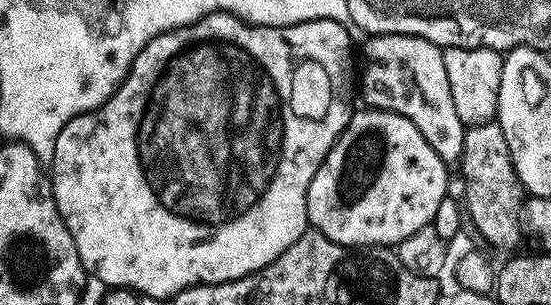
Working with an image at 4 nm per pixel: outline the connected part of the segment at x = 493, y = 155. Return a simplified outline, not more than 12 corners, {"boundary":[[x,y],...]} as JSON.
{"boundary":[[498,123],[467,128],[462,199],[493,247],[521,236],[525,189]]}

